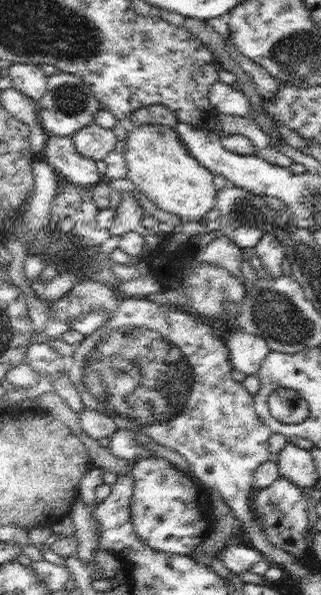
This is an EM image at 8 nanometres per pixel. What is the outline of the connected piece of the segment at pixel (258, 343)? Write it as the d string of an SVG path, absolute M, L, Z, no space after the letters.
M235 329L235 332L230 335L228 343L235 369L247 377L260 373L264 361L273 351L264 337L252 335L246 330Z

